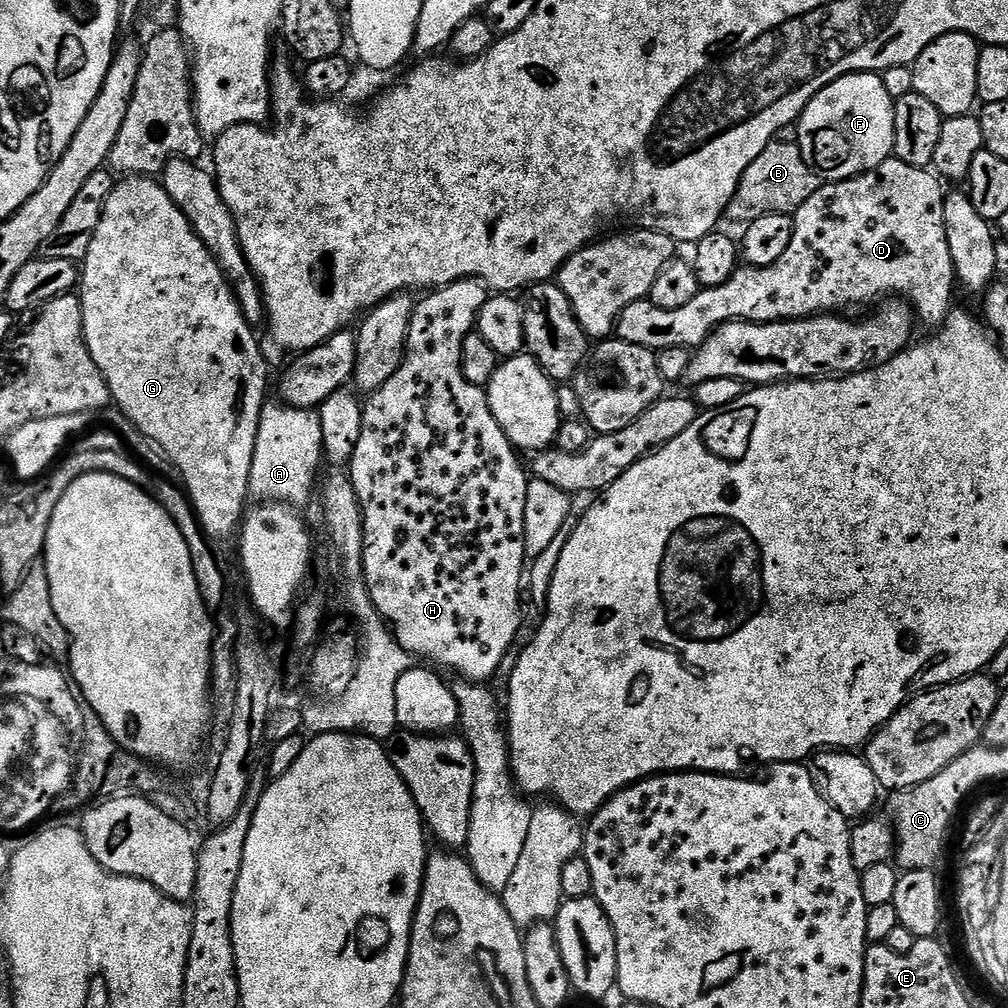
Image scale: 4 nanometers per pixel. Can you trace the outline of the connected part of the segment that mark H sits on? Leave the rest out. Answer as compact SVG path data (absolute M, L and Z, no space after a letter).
M475 278L455 280L444 288L429 291L425 295L428 297L413 307L408 341L404 347L404 361L398 366L390 382L386 382L386 386L371 393L363 401L362 434L358 434L358 446L354 446L350 461L350 479L364 520L364 582L378 614L391 629L397 642L413 657L421 656L424 659L421 661L431 662L433 665L441 664L436 666L441 669L449 668L450 671L457 672L457 677L473 682L491 681L491 676L497 675L500 669L502 658L509 655L511 644L521 626L520 583L523 585L526 580L523 518L526 513L526 490L530 476L525 465L524 468L520 465L521 457L517 449L513 448L506 438L502 426L498 426L498 418L494 418L488 405L487 391L466 382L466 374L462 370L464 340L475 329L478 314L489 295L489 289Z

